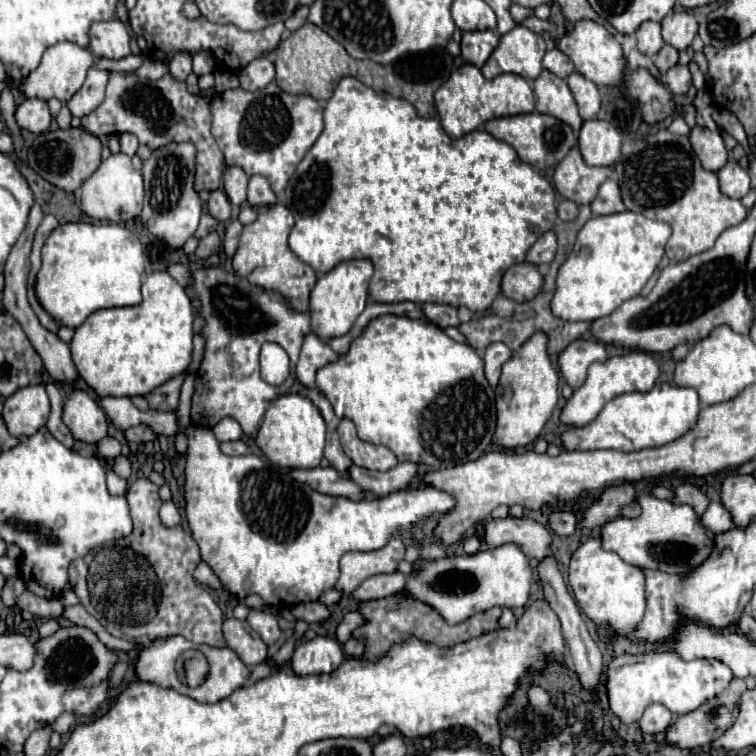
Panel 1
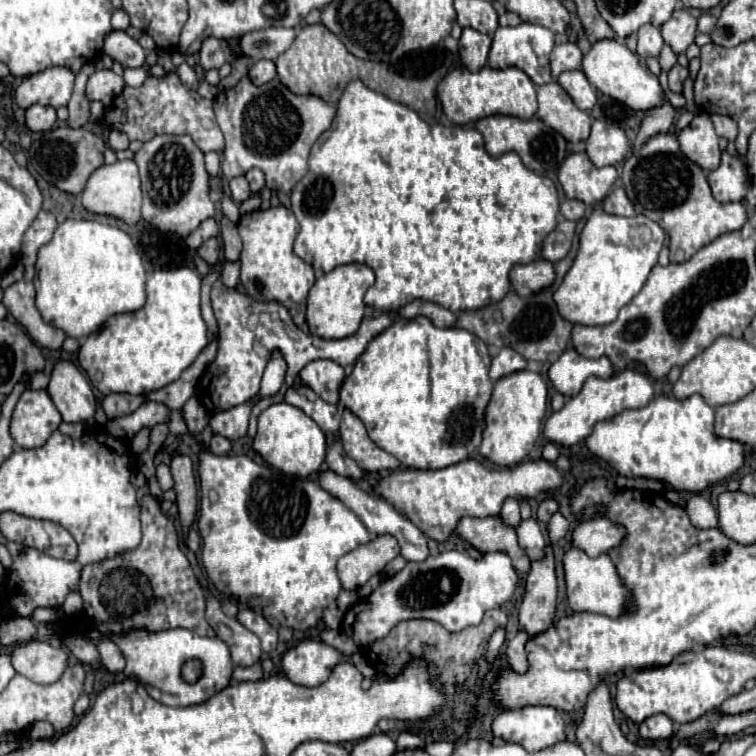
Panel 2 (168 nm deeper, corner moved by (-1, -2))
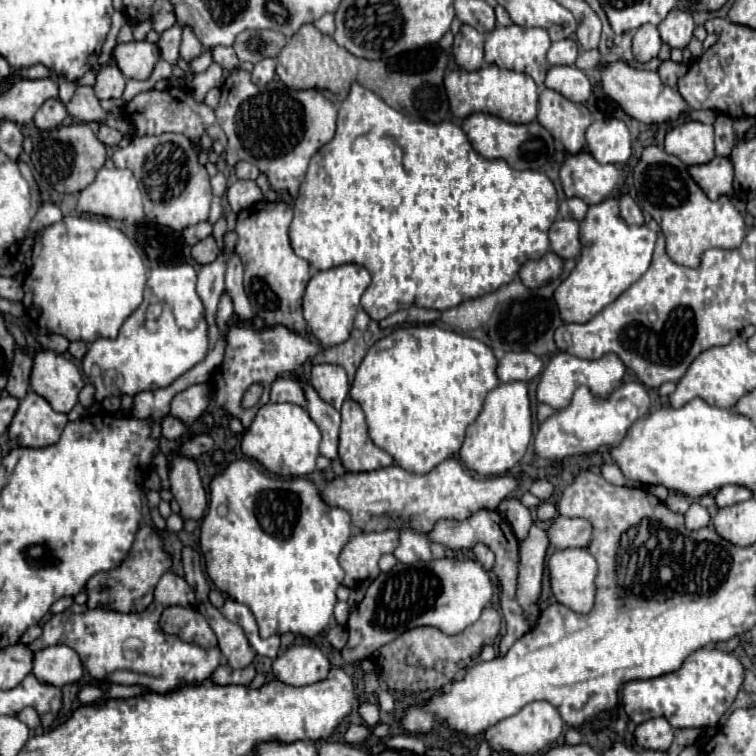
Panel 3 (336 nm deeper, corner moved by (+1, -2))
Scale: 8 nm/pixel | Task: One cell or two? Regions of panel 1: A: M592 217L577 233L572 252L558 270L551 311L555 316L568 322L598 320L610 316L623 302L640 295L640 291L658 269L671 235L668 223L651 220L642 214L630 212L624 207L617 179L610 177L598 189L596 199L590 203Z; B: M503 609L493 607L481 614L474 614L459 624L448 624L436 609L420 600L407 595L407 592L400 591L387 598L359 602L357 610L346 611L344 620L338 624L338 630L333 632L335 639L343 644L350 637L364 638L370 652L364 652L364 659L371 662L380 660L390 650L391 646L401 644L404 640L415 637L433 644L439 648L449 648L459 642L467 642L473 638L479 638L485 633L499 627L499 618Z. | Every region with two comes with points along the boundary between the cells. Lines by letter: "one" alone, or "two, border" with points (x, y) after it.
A: two, border (625, 210), (608, 214), (592, 217)
B: two, border (356, 611), (361, 615), (362, 622), (351, 633), (351, 636)

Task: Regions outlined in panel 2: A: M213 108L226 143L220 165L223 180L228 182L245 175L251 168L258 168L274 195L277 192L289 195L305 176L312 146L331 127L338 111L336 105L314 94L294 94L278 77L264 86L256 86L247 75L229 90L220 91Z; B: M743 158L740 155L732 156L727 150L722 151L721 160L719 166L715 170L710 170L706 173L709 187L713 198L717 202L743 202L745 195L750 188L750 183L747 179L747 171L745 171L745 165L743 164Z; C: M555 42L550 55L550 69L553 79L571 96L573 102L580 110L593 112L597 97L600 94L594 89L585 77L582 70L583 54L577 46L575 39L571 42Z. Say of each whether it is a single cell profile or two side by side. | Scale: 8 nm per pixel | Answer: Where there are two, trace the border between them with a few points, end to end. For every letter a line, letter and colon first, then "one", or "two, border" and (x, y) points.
A: one
B: one
C: two, border (581, 69), (567, 69), (555, 79)

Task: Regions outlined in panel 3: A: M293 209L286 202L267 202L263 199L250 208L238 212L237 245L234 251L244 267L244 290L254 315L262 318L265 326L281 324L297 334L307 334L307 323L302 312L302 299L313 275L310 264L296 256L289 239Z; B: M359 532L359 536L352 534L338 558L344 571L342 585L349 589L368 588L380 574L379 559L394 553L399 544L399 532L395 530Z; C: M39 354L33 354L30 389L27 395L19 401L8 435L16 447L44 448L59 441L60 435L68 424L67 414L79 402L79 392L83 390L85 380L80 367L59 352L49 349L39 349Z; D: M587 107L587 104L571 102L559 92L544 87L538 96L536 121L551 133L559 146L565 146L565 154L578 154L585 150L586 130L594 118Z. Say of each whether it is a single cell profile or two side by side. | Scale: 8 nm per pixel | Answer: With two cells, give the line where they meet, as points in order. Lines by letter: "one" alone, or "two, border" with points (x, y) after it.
A: one
B: one
C: two, border (30, 389), (42, 395), (55, 410), (66, 415)
D: one

